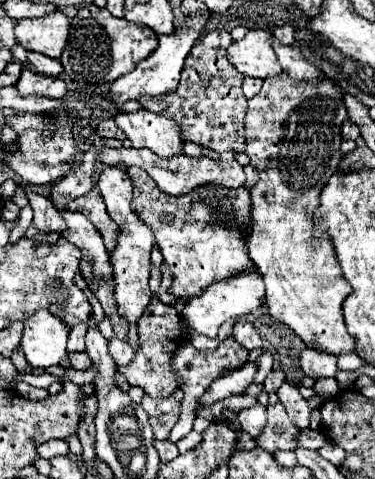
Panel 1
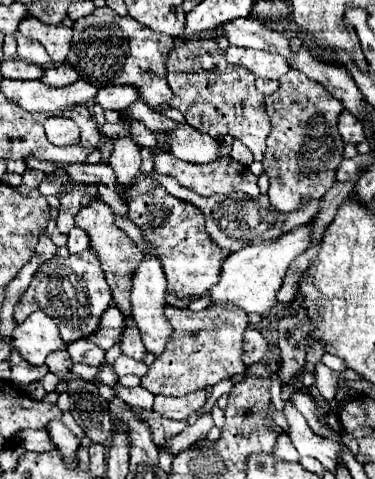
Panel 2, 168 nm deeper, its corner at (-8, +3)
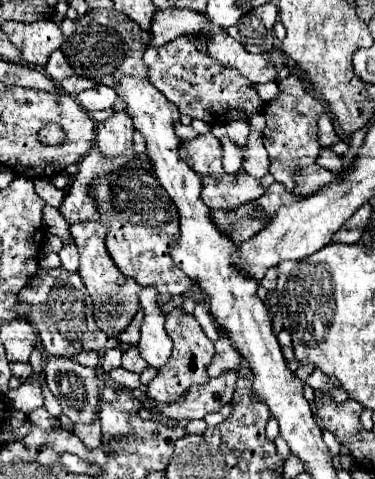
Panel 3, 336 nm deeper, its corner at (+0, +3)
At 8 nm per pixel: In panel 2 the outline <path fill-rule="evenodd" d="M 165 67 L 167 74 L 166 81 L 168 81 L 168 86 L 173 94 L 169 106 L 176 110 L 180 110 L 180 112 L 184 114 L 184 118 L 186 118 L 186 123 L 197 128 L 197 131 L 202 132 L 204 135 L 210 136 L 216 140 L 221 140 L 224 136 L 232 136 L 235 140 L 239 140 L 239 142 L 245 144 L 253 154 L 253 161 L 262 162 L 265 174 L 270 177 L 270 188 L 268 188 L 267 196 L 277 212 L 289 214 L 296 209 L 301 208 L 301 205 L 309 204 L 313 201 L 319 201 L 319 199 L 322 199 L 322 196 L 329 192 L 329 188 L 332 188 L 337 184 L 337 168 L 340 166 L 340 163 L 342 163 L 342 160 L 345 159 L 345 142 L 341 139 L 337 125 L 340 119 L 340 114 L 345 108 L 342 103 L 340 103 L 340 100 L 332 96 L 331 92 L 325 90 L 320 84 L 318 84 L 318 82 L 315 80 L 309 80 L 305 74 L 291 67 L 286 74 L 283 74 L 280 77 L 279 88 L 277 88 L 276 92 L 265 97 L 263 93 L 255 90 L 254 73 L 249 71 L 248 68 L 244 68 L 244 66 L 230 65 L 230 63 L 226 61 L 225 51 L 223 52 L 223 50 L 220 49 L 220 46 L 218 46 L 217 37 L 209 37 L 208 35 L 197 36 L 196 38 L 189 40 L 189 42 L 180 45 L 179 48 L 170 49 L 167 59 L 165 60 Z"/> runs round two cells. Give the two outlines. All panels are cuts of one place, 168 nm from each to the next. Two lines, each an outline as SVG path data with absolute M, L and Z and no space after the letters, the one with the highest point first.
M197 36L179 48L170 49L165 60L168 86L173 94L169 106L180 110L186 123L197 128L197 131L213 139L221 140L224 136L232 136L250 149L253 161L261 162L267 148L267 136L271 124L265 112L265 95L255 90L255 75L244 66L230 65L225 58L225 51L218 46L217 37Z
M292 67L280 77L276 92L265 97L271 130L261 162L270 177L267 196L277 212L289 214L301 205L319 201L337 184L337 168L345 159L345 142L337 127L344 110L331 92Z

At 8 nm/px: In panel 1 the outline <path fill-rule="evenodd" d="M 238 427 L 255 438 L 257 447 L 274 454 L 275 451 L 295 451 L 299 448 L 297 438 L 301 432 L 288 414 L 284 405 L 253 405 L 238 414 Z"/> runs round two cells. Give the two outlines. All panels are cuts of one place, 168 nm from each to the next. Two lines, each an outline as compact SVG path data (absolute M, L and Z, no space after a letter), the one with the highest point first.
M278 401L275 405L268 404L267 425L263 433L255 438L257 447L274 454L275 451L295 451L299 448L297 438L301 432L288 414L284 405Z
M262 404L253 405L246 409L242 409L238 414L238 427L251 435L252 438L259 437L263 433L267 425L267 409Z

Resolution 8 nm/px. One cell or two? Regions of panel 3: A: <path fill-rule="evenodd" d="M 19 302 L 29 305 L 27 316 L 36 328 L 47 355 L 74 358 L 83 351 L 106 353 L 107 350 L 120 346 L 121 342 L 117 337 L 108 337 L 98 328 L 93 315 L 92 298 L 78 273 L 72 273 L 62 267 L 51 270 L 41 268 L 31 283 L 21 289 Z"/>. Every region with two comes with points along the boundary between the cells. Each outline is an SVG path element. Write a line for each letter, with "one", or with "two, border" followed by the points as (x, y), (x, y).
A: one

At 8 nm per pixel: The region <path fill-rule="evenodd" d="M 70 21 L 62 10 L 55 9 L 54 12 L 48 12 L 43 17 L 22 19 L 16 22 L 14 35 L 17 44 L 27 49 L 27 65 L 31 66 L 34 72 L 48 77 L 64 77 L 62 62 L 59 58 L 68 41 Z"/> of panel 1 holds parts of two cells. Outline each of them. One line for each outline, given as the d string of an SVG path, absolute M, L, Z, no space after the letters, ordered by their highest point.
M60 9L40 18L22 19L14 28L17 44L27 51L59 59L68 41L70 21Z
M27 51L27 65L33 68L34 72L48 77L64 77L62 62L59 59L52 59L42 53Z

